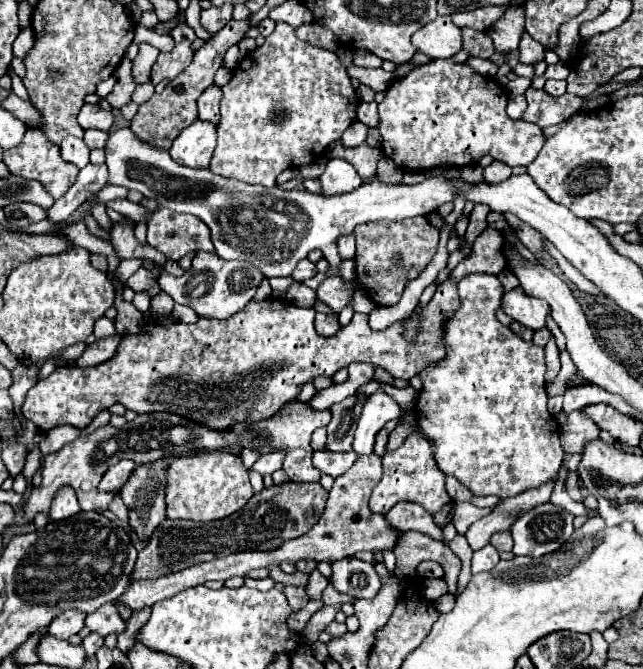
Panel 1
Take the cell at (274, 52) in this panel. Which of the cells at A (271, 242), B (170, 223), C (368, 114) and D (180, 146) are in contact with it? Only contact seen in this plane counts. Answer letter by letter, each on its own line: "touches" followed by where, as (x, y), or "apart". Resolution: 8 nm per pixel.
A: touches (239, 180)
B: apart
C: touches (356, 111)
D: touches (215, 146)

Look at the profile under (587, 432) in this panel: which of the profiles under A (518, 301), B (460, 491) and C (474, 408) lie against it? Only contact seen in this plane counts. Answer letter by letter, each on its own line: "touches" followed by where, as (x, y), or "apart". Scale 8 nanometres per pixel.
A: apart
B: apart
C: touches (560, 440)

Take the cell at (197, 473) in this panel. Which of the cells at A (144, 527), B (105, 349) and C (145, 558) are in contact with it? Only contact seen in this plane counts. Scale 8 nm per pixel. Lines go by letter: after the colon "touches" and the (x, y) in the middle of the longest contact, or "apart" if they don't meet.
A: touches (165, 488)
B: apart
C: touches (214, 519)

